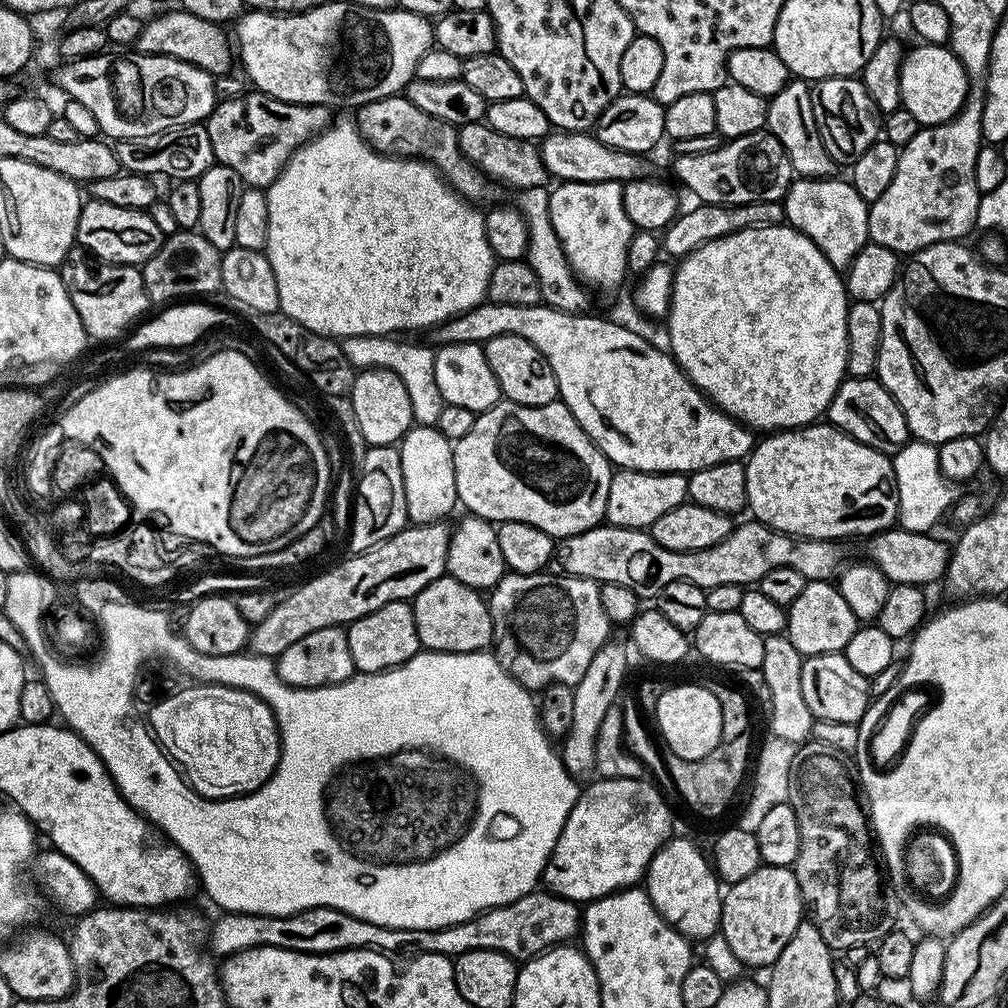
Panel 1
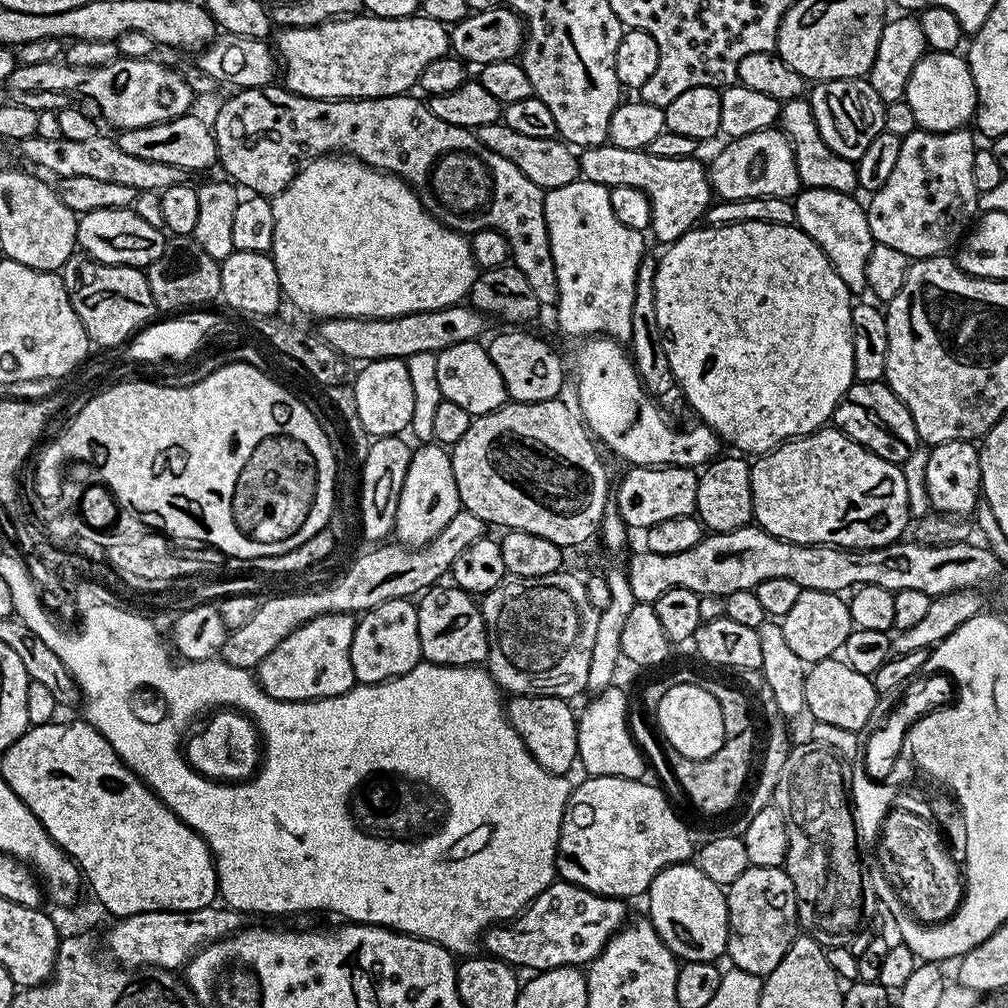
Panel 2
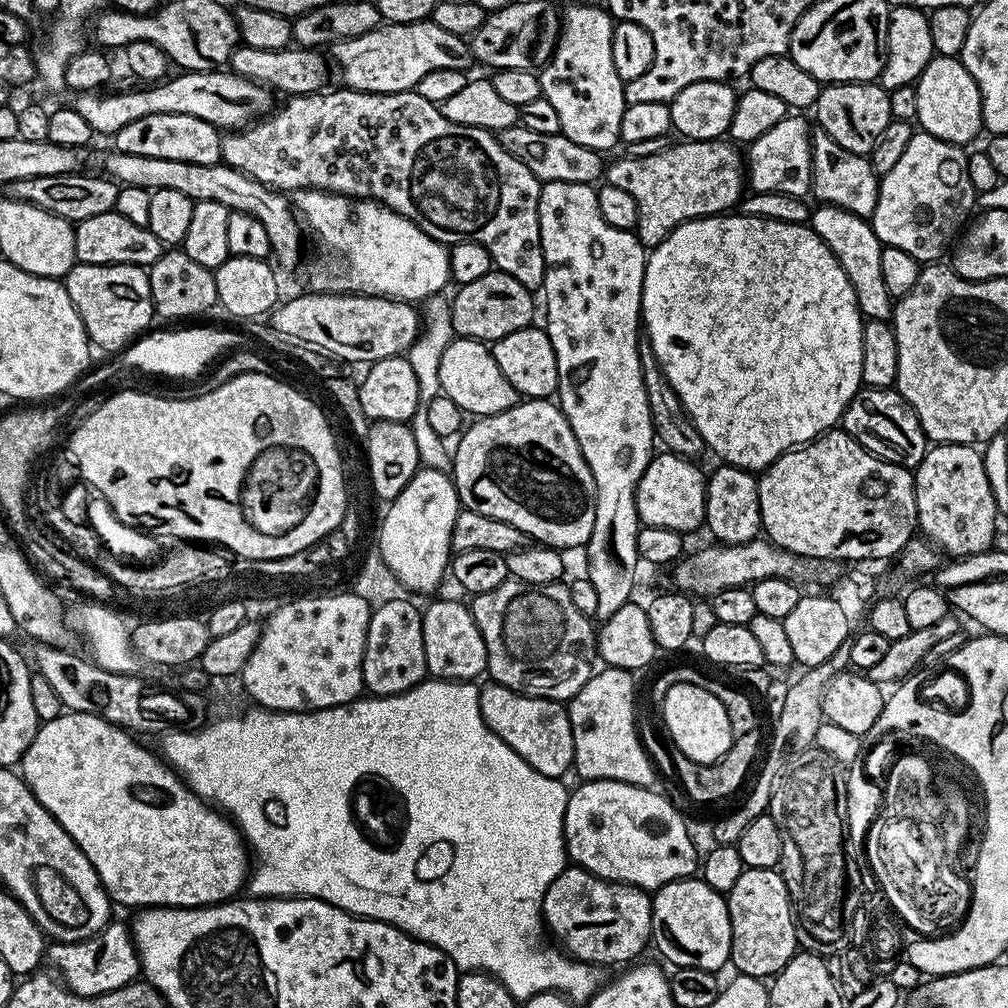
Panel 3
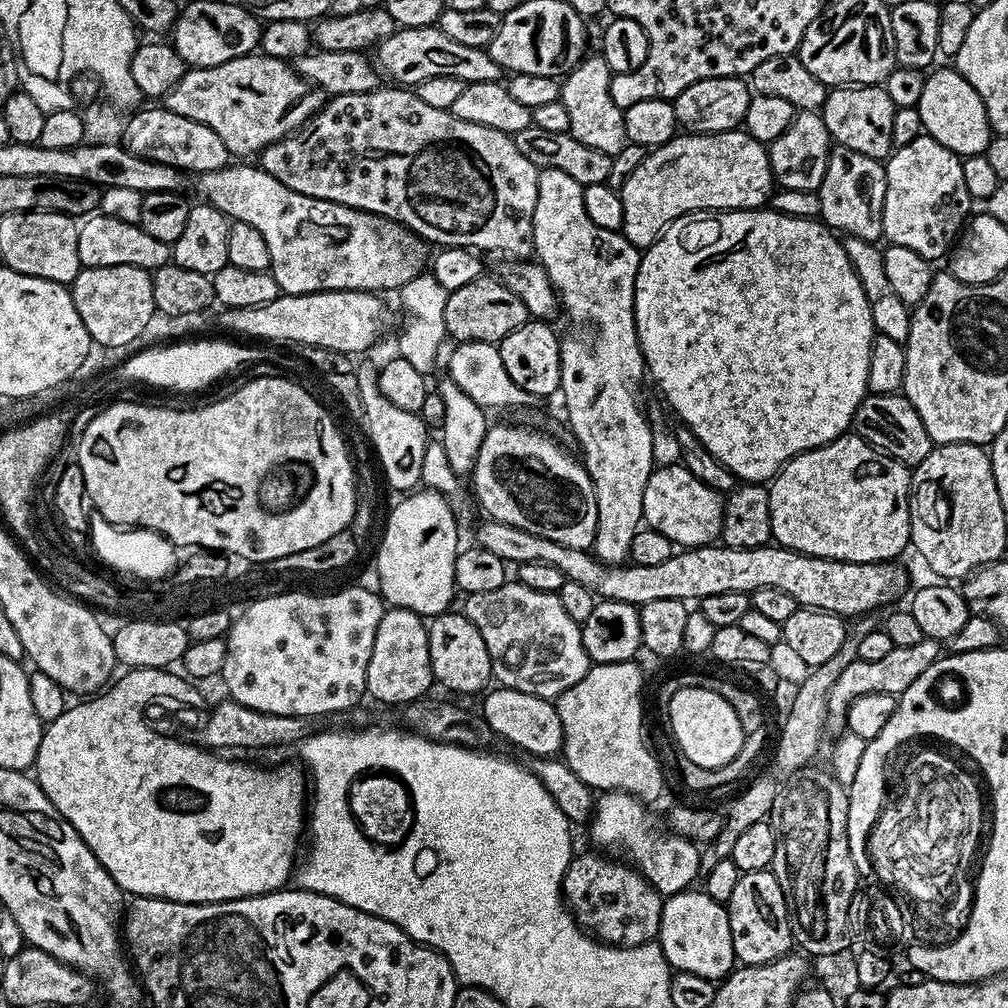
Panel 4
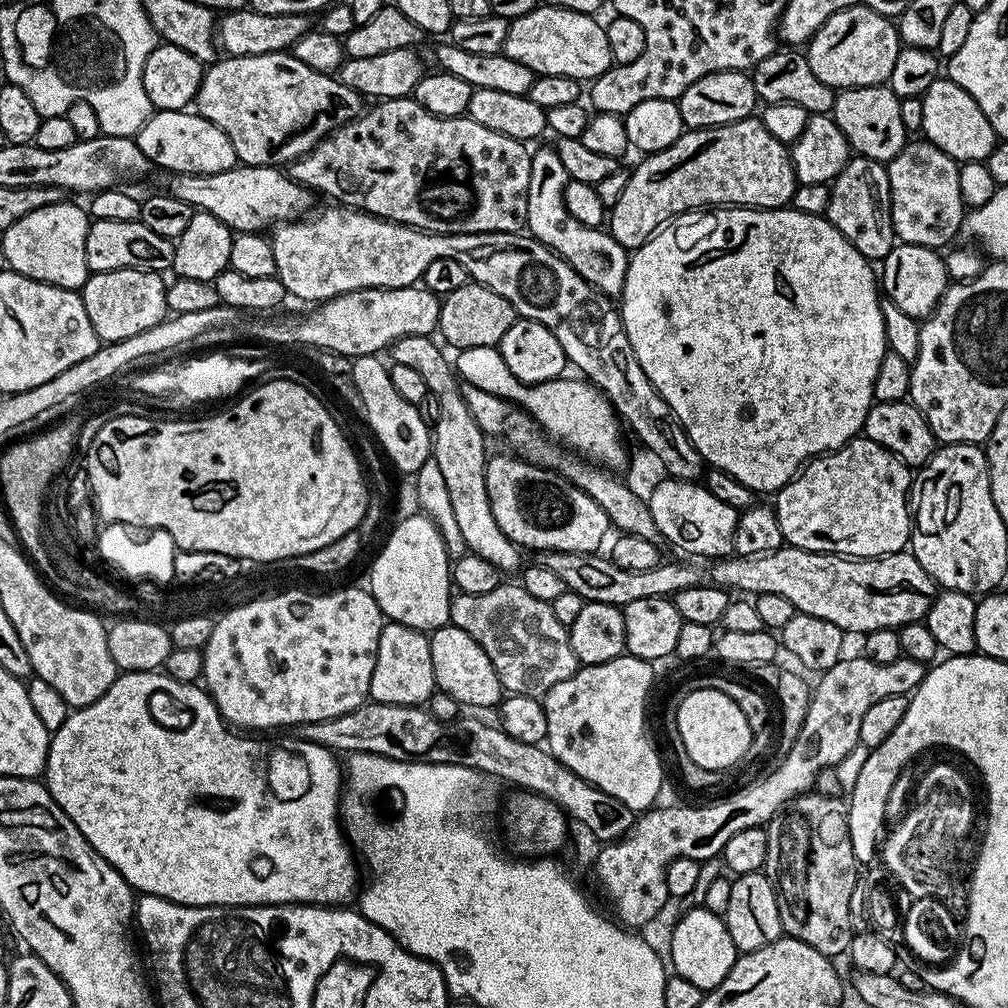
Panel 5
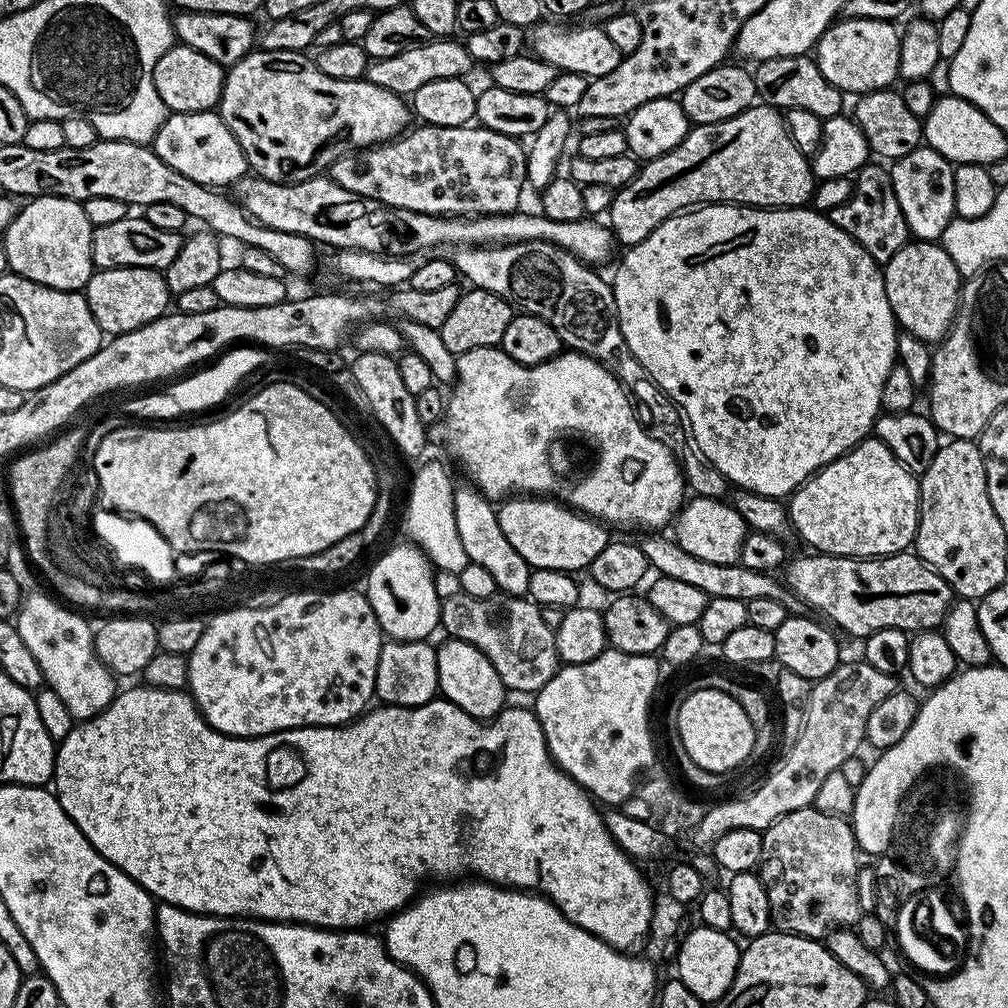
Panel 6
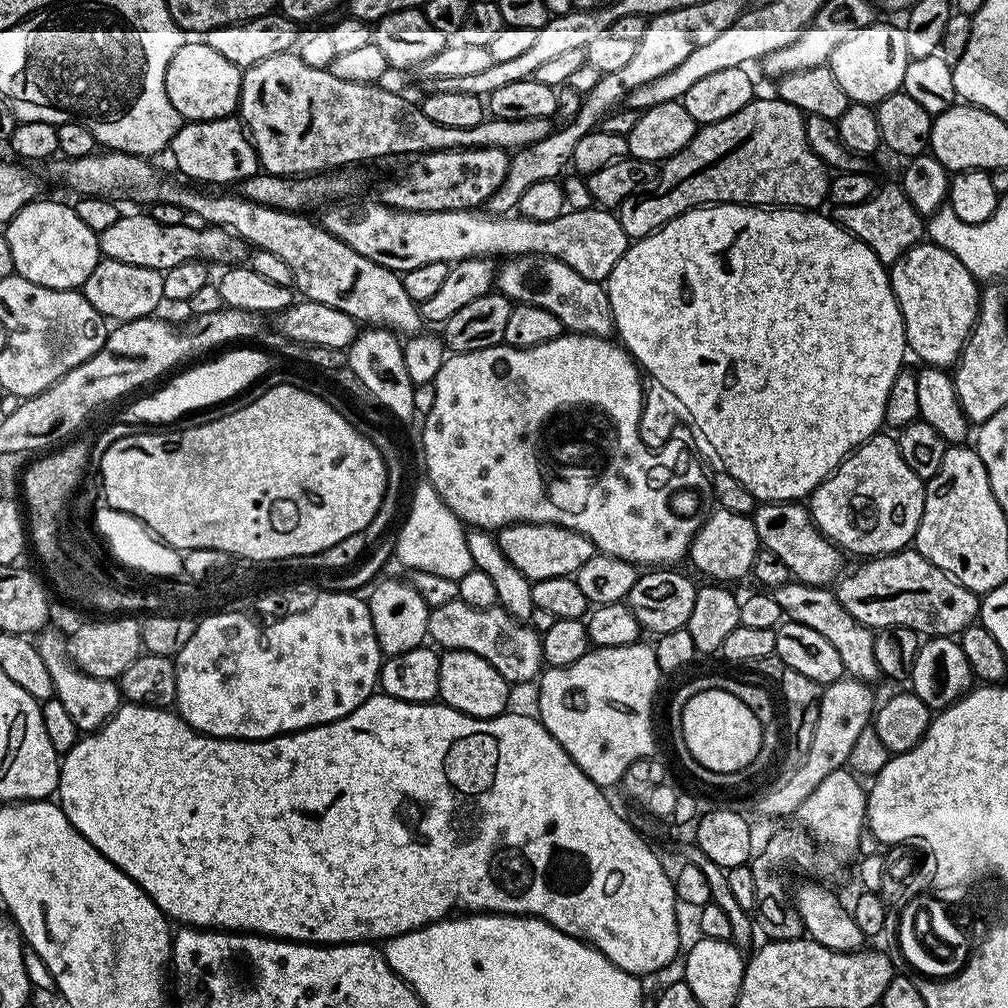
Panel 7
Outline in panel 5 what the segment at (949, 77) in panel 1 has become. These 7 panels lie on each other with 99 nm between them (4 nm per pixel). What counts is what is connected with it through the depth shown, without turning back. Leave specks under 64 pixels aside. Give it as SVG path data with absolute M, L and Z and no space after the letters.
M939 78L922 95L922 132L928 143L938 146L951 160L967 162L970 160L987 161L997 146L996 131L990 126L986 114L952 80Z

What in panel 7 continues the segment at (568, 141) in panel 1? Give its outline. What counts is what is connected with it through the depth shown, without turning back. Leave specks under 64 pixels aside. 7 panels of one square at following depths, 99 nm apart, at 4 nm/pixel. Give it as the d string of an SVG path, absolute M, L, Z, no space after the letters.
M754 98L746 106L742 106L738 114L730 114L730 118L722 118L722 122L697 127L692 141L681 152L663 161L660 177L651 189L635 192L630 198L626 198L626 202L620 204L618 215L622 222L622 230L626 230L629 241L635 242L654 234L659 228L670 223L675 216L681 216L691 208L710 204L819 209L819 204L828 200L830 169L821 162L818 154L814 154L814 150L810 150L810 142L806 142L804 113L778 98L771 99Z

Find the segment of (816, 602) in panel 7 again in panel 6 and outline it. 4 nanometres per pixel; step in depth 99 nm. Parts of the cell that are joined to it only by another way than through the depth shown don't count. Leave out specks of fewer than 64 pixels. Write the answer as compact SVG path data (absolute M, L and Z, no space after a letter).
M648 534L645 540L639 541L642 554L646 554L649 569L653 573L674 578L678 582L686 582L689 586L695 586L702 590L709 598L738 598L742 601L753 600L754 598L774 598L774 602L782 602L789 614L794 616L805 615L806 605L804 601L796 597L795 592L788 587L787 583L780 584L775 575L758 570L746 570L741 564L719 564L718 562L706 562L702 558L694 558L687 550L677 544L675 539L664 537L664 534Z

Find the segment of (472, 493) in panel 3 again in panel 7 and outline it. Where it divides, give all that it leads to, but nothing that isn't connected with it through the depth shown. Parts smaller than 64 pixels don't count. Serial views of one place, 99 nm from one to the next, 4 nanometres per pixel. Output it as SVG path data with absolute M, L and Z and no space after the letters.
M511 524L509 528L499 529L495 538L502 554L533 582L542 578L575 577L577 570L594 555L592 543L586 537L557 524Z

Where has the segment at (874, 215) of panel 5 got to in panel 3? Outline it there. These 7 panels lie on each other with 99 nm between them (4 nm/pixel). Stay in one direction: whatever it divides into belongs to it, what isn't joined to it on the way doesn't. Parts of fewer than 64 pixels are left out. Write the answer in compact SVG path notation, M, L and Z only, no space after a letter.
M816 126L810 132L812 138L812 190L811 199L820 204L838 206L842 210L850 210L850 214L858 214L871 218L874 206L878 202L880 177L872 168L872 161L867 155L846 150L846 146L838 146L826 130Z

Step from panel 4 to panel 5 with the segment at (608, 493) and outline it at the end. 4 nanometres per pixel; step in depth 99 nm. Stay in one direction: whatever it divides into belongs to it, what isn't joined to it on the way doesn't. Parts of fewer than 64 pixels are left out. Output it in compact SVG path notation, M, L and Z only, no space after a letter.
M555 147L535 149L530 162L530 186L526 198L526 225L527 231L533 240L542 242L551 250L560 255L586 282L590 282L599 292L607 296L619 297L624 289L624 279L628 269L629 249L623 248L614 242L612 233L603 227L591 228L582 226L578 218L566 210L564 188L569 178L566 166L562 166L562 158L558 158Z

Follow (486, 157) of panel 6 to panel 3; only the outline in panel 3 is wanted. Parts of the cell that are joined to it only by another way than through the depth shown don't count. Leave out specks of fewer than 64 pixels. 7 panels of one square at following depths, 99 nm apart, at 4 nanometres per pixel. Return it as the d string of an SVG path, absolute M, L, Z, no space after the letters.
M340 86L337 92L328 92L329 90L321 90L319 92L311 92L309 96L289 96L283 102L284 105L277 107L275 110L268 113L267 116L257 119L255 122L247 125L243 130L232 130L221 139L220 155L223 163L228 164L234 170L244 172L250 178L254 178L258 182L262 182L266 187L277 192L285 194L299 194L305 190L313 192L332 192L336 196L346 196L354 200L374 200L378 204L385 204L390 210L394 210L398 214L402 214L410 222L414 222L414 226L418 226L426 234L430 234L430 238L434 238L438 243L451 246L454 244L461 244L462 242L478 242L478 246L486 246L486 250L490 254L493 265L499 271L510 274L510 278L518 278L518 282L522 282L522 286L533 290L543 289L544 286L544 251L542 250L542 238L540 237L540 219L538 218L538 202L540 201L540 190L542 182L534 174L530 174L530 170L526 170L526 166L522 166L522 162L518 162L518 158L514 158L514 154L506 154L506 150L502 150L499 139L493 133L475 128L474 126L458 126L458 122L450 122L443 114L441 114L439 107L431 104L426 98L422 98L422 94L418 94L415 90L406 92L357 92L355 88L347 86Z

